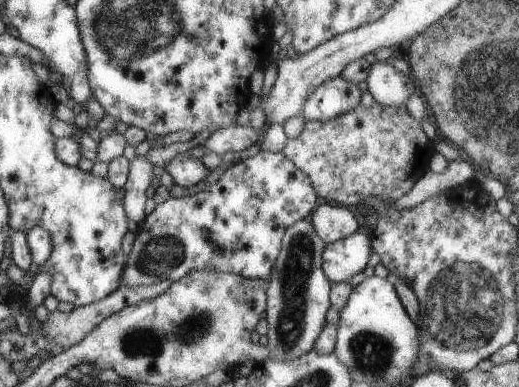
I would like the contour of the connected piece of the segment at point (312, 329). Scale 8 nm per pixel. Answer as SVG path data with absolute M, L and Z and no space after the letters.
M303 218L287 228L281 251L268 278L267 303L264 318L267 319L267 348L271 361L293 361L311 351L319 339L327 311L332 306L332 283L322 268L322 253L326 243L315 231L309 218Z

